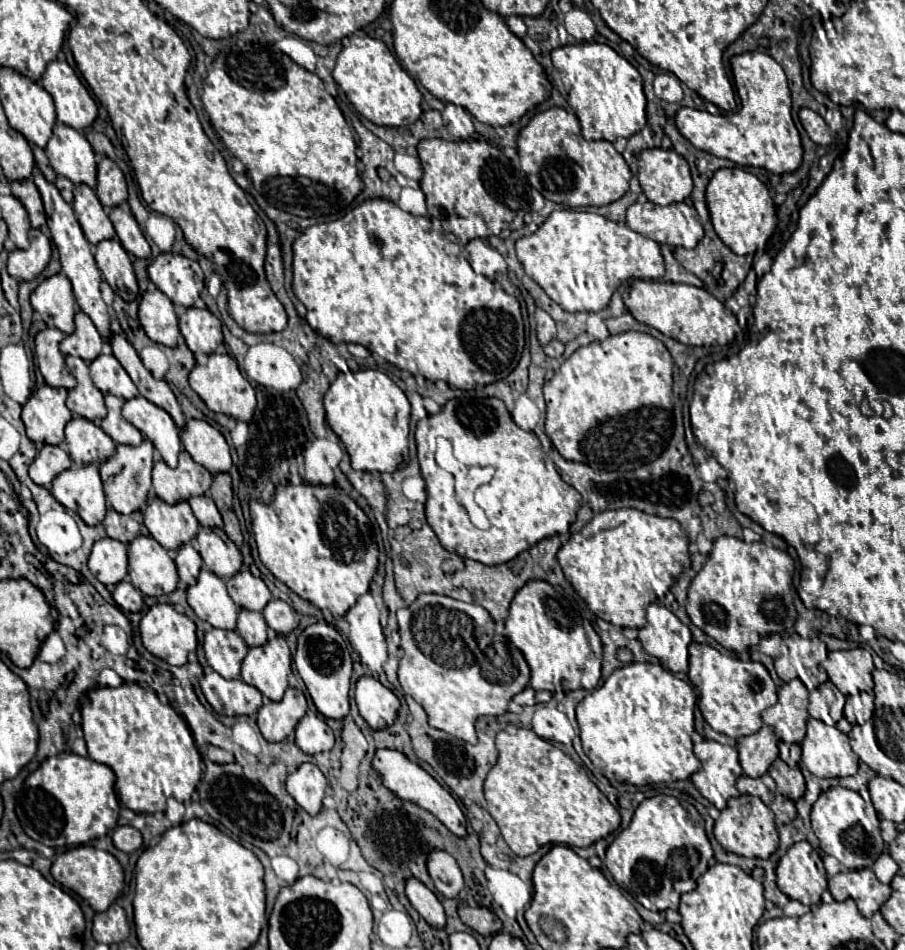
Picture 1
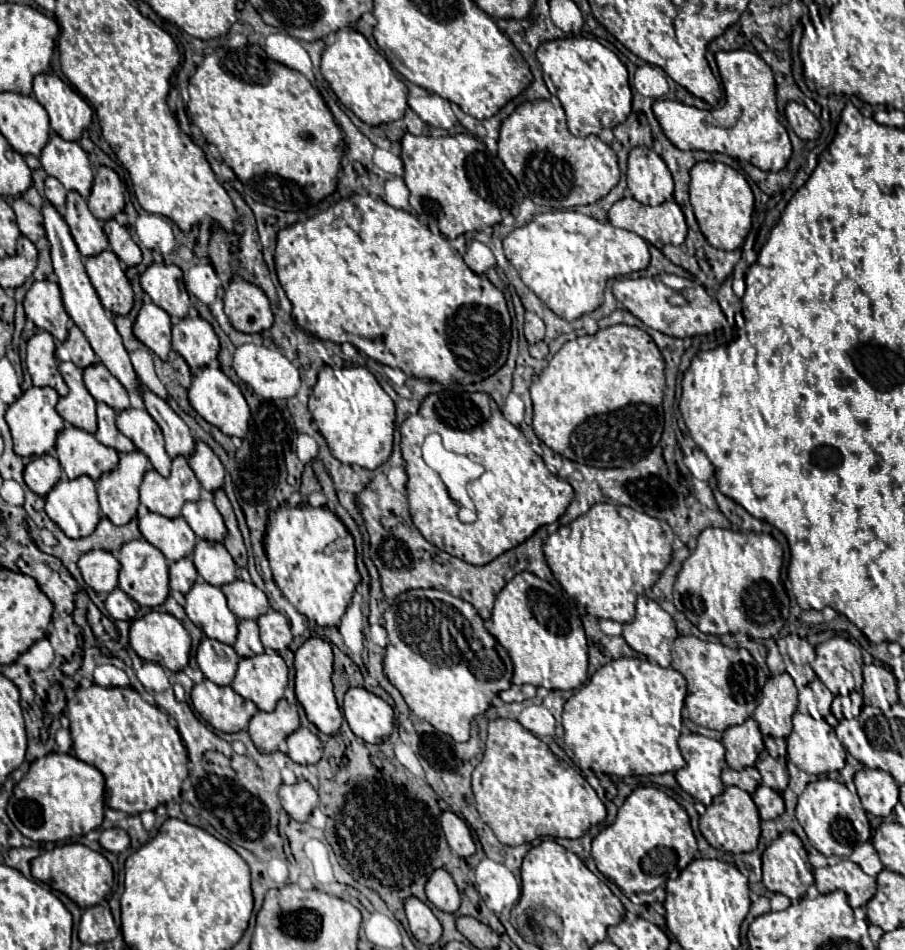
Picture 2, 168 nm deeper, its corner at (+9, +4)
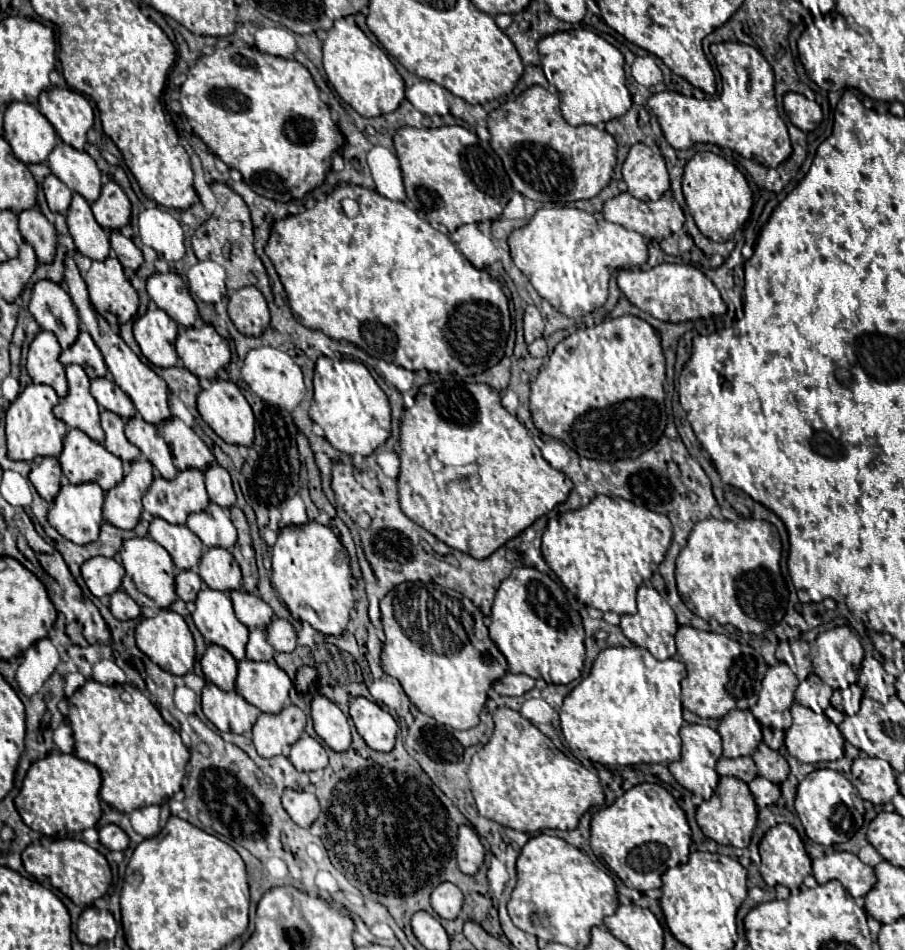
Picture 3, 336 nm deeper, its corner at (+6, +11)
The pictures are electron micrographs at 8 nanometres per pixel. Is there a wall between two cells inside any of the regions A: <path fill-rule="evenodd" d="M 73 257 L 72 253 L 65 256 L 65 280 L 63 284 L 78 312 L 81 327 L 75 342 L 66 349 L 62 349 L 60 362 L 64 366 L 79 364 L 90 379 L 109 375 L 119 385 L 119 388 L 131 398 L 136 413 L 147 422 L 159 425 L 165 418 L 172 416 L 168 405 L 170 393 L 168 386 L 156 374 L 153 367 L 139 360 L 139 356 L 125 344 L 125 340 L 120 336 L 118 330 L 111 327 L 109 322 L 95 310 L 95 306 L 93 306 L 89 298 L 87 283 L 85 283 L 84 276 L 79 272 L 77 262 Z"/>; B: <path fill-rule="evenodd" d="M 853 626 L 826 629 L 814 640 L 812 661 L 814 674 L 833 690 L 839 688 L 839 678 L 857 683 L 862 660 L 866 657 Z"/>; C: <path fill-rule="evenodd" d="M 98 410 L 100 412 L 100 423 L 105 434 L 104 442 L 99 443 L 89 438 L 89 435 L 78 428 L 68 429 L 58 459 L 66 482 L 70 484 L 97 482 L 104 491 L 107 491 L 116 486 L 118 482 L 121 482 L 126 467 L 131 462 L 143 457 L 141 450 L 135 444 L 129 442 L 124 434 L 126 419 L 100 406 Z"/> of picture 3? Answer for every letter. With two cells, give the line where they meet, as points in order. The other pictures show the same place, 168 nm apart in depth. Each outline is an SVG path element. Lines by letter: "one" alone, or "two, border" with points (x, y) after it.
A: two, border (81, 325), (95, 343), (109, 374)
B: one
C: two, border (101, 443), (114, 453), (126, 466)

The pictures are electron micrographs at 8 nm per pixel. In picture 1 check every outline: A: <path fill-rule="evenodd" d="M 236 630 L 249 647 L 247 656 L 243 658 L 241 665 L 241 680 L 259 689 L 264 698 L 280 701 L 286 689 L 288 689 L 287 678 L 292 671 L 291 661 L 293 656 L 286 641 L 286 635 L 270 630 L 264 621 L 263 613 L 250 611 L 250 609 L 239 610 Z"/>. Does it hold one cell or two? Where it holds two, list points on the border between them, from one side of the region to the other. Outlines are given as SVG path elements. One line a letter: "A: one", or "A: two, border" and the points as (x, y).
A: two, border (269, 629), (263, 644), (249, 647)

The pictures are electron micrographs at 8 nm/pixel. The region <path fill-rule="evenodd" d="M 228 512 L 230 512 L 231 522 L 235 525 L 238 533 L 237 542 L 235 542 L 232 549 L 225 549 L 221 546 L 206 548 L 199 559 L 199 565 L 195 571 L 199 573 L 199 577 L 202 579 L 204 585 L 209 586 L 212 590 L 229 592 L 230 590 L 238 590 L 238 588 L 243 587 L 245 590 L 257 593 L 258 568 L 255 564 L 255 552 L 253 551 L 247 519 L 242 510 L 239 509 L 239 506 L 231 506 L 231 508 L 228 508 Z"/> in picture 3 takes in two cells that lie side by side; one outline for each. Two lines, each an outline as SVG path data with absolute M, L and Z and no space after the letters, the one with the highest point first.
M231 506L231 508L228 508L228 512L230 512L231 522L235 525L238 533L237 542L230 549L230 552L235 557L238 566L240 566L242 587L245 590L252 591L252 593L257 593L256 586L259 579L258 568L255 564L255 552L253 551L247 519L242 510L239 509L239 506Z
M221 546L206 548L195 571L204 585L212 590L229 592L242 587L242 572L230 549Z

